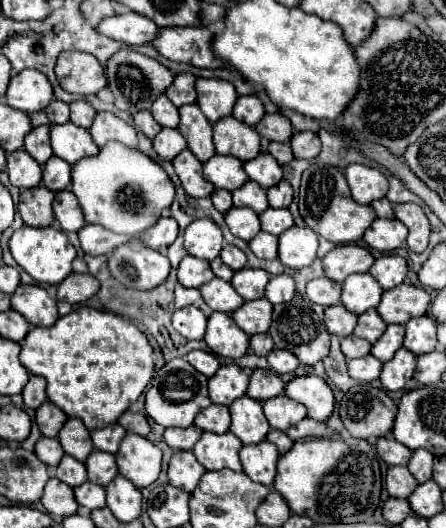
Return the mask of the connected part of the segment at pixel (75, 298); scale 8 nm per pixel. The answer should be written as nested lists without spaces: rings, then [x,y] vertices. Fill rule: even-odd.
[[[72,272],[64,282],[58,286],[58,300],[70,302],[70,304],[80,304],[94,296],[98,292],[98,280],[90,274],[76,274]]]

